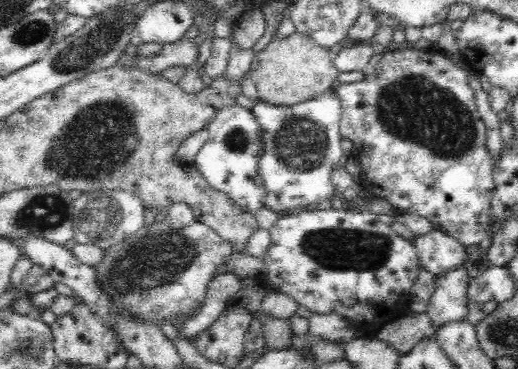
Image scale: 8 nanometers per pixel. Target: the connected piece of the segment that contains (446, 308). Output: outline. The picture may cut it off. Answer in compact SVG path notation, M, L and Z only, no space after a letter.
M453 267L450 271L435 275L435 289L426 312L436 328L447 321L464 319L469 280L464 267Z

